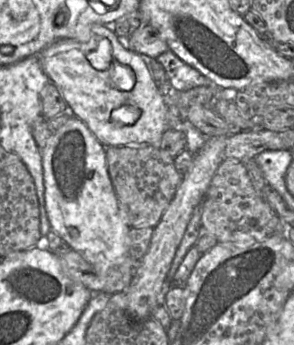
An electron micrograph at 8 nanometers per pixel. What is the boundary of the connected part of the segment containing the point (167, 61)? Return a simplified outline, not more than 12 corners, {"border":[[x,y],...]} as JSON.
{"border":[[170,49],[156,59],[173,89],[214,84]]}

